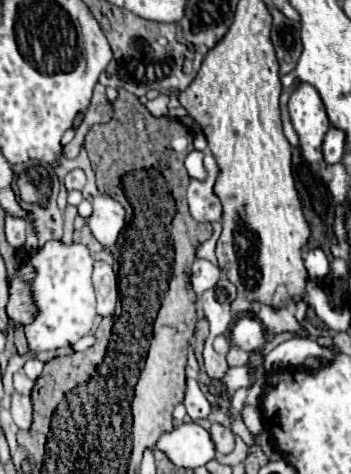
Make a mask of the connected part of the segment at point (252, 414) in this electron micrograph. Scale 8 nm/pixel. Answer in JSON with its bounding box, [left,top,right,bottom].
[240,404,262,436]

